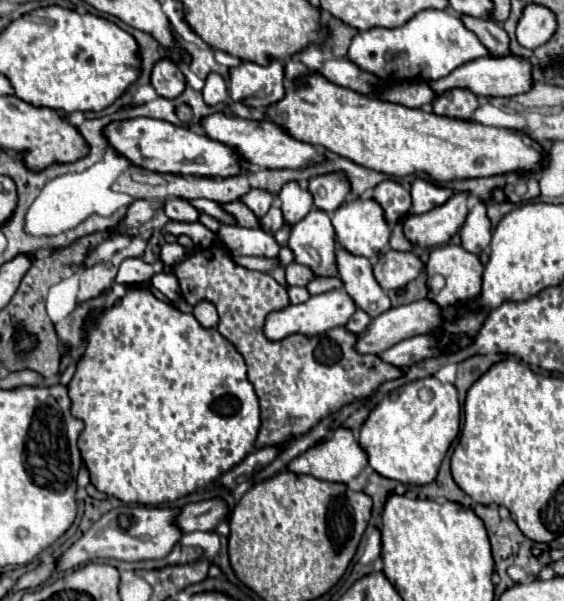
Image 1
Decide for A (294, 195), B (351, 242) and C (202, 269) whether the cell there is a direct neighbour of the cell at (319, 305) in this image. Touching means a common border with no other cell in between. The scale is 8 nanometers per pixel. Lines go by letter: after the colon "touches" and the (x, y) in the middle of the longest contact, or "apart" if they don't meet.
A: apart
B: apart
C: touches (294, 332)

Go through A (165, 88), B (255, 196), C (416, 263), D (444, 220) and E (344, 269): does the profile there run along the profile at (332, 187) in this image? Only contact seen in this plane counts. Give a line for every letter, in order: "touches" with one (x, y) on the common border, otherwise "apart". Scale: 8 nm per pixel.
A: apart
B: apart
C: apart
D: apart
E: apart

